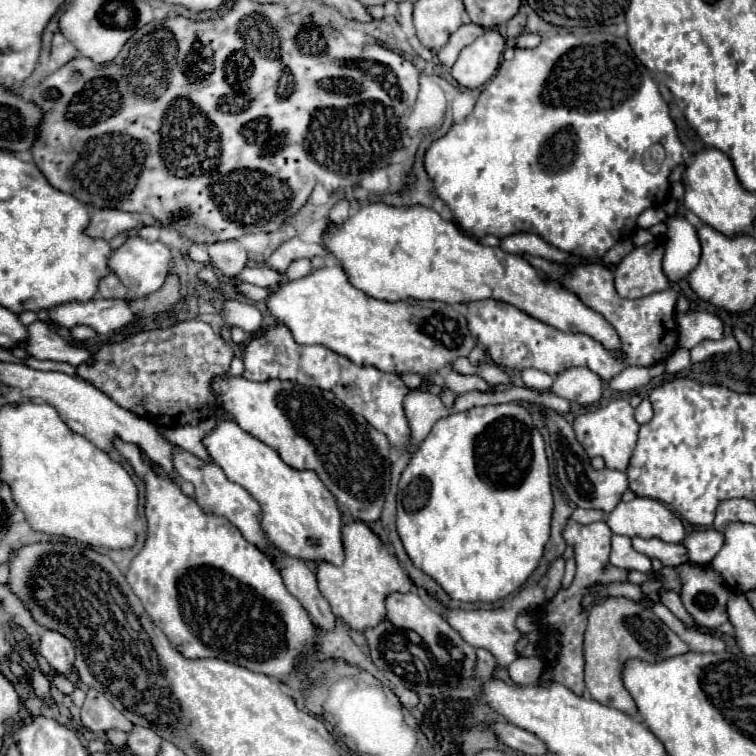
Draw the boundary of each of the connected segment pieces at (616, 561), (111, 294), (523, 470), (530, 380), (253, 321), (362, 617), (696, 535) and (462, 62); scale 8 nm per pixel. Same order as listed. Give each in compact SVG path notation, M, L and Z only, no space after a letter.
M612 536L612 552L610 552L610 564L624 570L638 570L648 572L652 568L650 558L636 552L630 544L628 536Z
M116 274L102 278L98 292L102 298L126 298L128 296L128 288L124 288L124 284L120 284L120 278Z
M518 402L476 406L466 412L456 412L438 420L430 430L430 434L424 438L424 442L418 446L418 450L412 454L406 470L402 472L398 492L400 492L400 500L398 500L400 506L398 506L396 528L402 538L406 554L410 556L416 568L432 576L450 594L450 598L460 602L496 602L508 596L510 592L514 592L516 588L520 588L528 580L528 576L536 570L544 552L544 544L550 538L550 518L552 518L554 502L552 502L552 490L550 490L550 466L546 458L546 446L540 430L534 428L530 410Z
M528 368L528 370L522 370L522 380L528 388L532 390L548 390L552 386L552 376L546 374L546 372L540 372L540 370L534 370L534 368Z
M224 300L222 314L226 318L228 328L238 326L248 334L260 332L262 314L254 304L246 304L246 302L240 302L240 300Z
M352 522L342 528L346 560L342 566L332 566L328 562L318 564L318 586L322 596L330 602L332 612L344 620L352 630L364 632L364 628L374 628L384 620L386 596L392 592L410 592L412 580L402 570L398 560L388 554L386 546L378 536L364 524Z
M696 530L686 536L684 546L688 548L688 558L692 564L708 566L712 556L716 556L716 552L720 552L724 546L724 536L720 536L716 530Z
M486 30L480 38L476 38L460 52L450 72L452 78L464 88L482 88L500 66L504 48L506 40L498 32Z

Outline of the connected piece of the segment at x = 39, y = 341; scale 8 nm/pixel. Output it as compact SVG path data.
M36 320L28 326L28 344L24 350L38 360L58 360L78 366L82 362L92 362L92 356L84 348L70 346L56 332L52 332L42 320Z

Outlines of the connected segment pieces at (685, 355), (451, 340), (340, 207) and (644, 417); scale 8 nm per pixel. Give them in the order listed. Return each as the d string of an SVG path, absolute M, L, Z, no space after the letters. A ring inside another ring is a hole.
M677 348L665 361L666 372L677 374L691 366L690 352L684 348Z
M326 266L326 268L314 270L306 278L280 284L268 298L268 310L280 324L286 324L292 330L298 344L322 344L334 350L336 354L350 358L354 364L376 366L378 370L384 370L384 372L396 372L396 374L408 372L408 374L426 376L426 374L450 368L456 358L468 356L468 352L476 346L474 336L468 332L466 316L460 308L444 304L444 302L376 300L360 292L358 288L354 288L348 280L348 274L340 266Z
M340 200L334 204L334 208L330 210L330 216L328 216L328 222L330 224L344 224L344 220L348 218L348 200Z
M642 400L642 404L636 408L636 422L646 424L648 420L652 420L652 404L650 400Z

